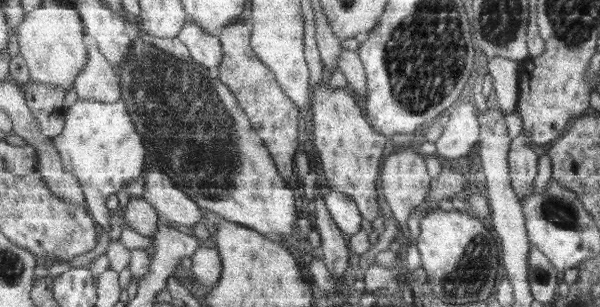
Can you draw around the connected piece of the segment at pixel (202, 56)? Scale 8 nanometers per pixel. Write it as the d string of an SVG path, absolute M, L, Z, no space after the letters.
M188 20L183 31L177 36L189 49L191 60L216 70L223 63L223 45L219 37L209 33L198 23Z

